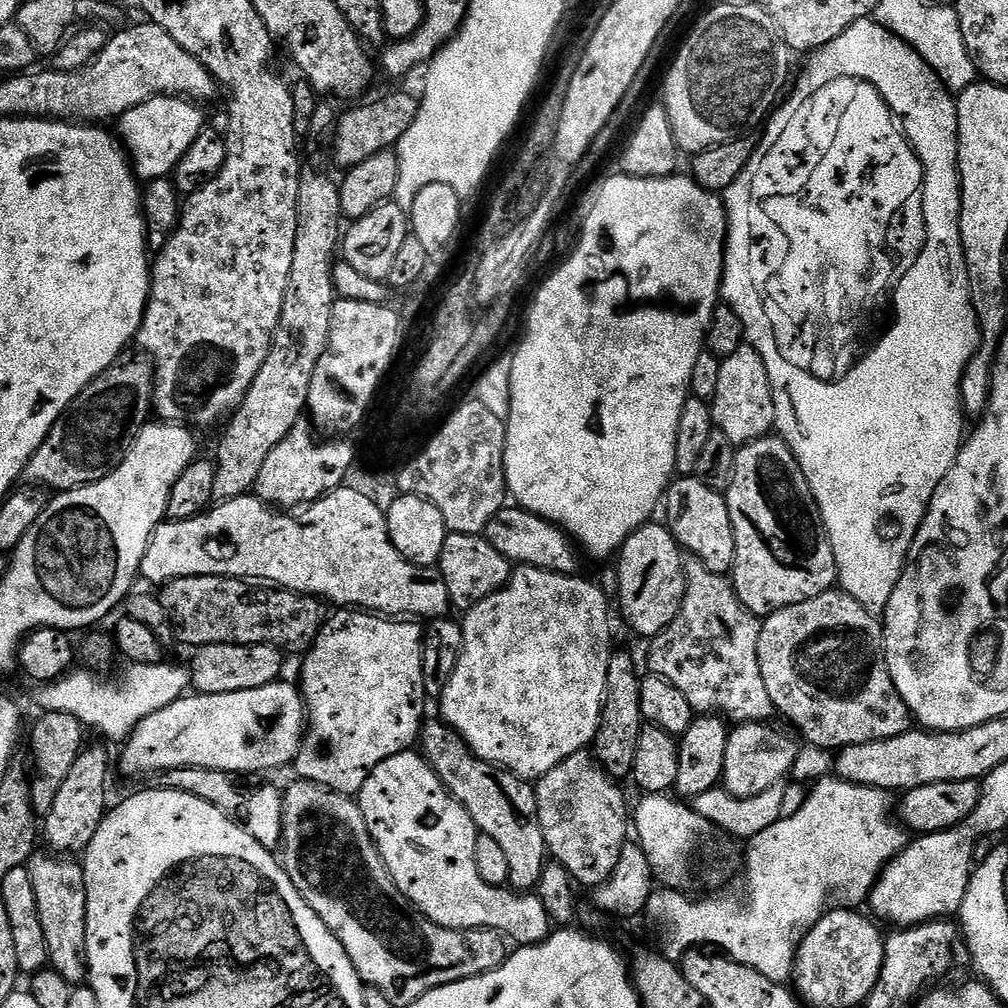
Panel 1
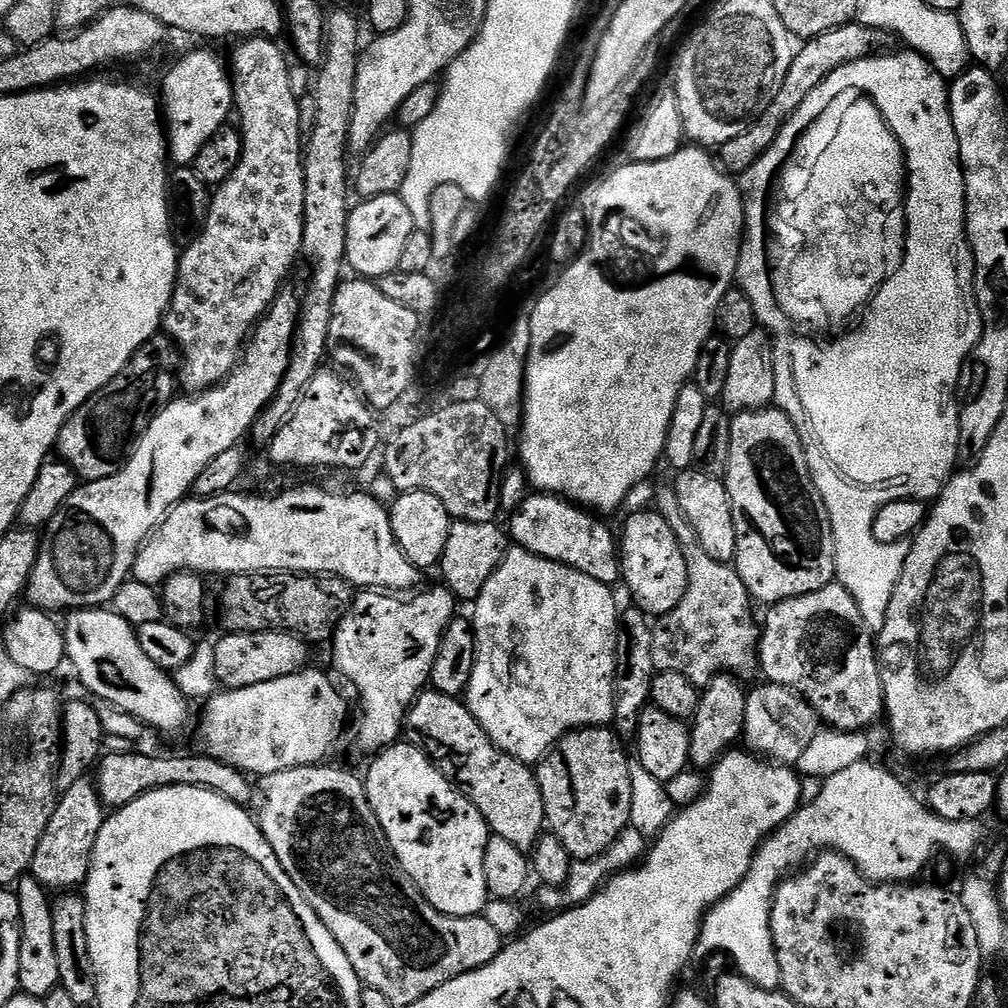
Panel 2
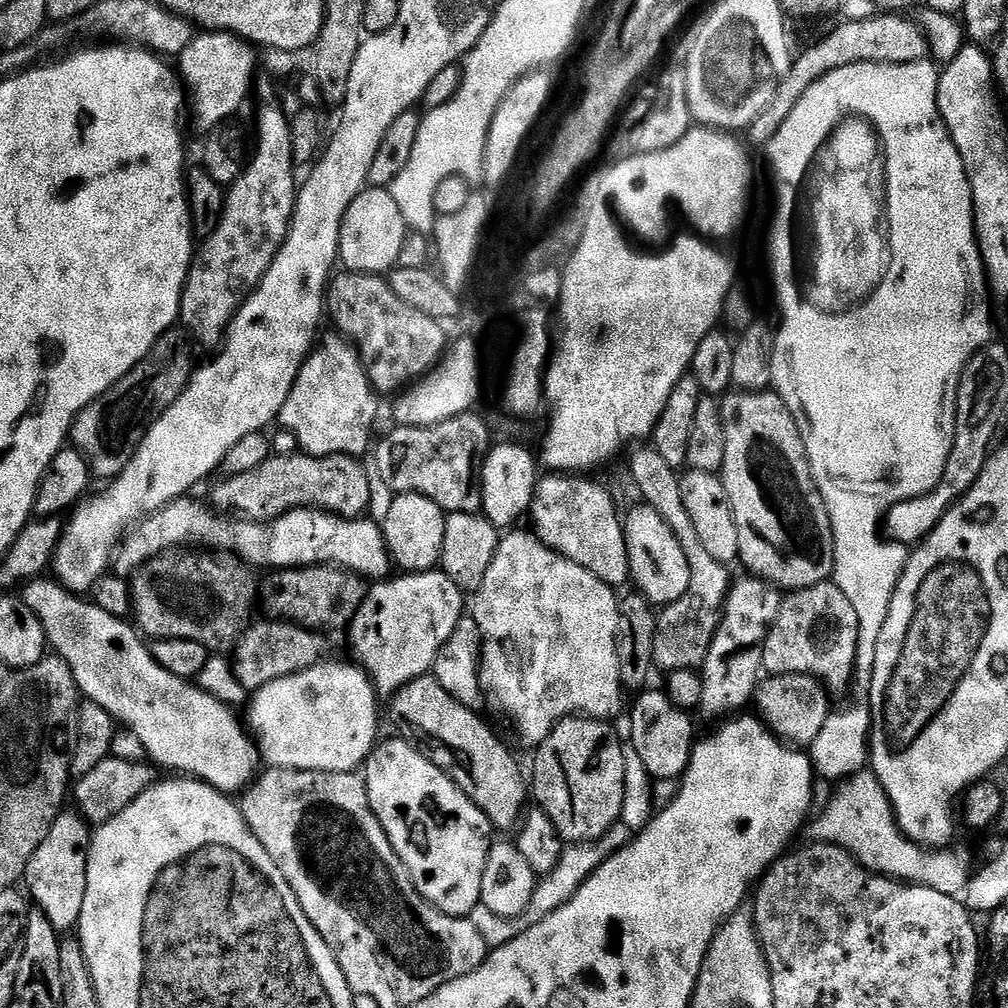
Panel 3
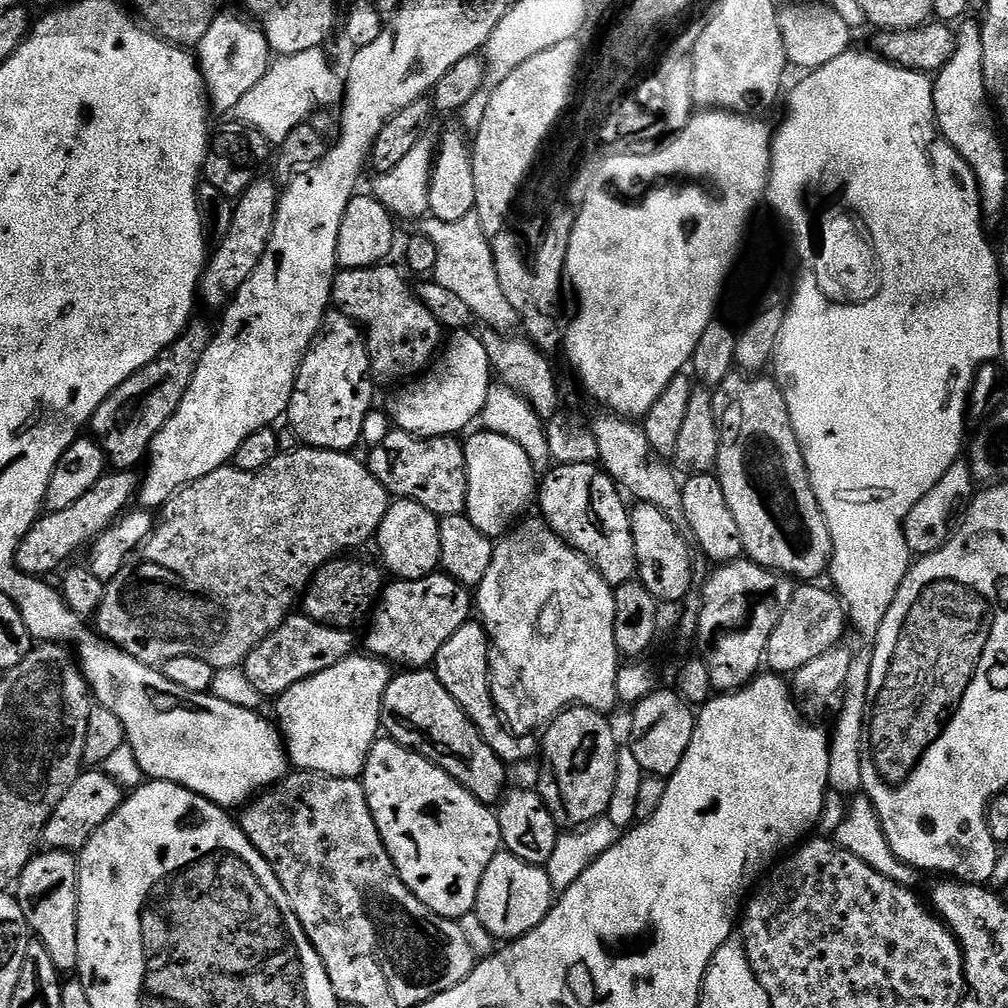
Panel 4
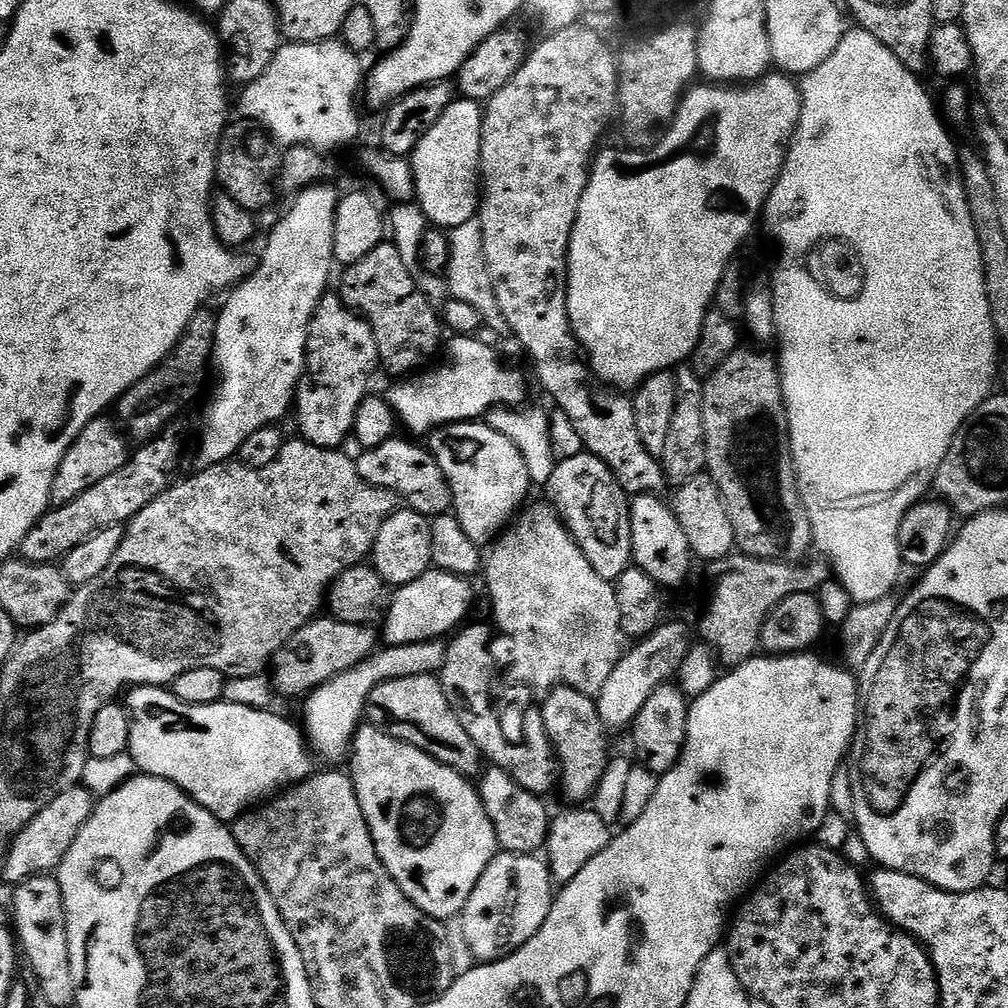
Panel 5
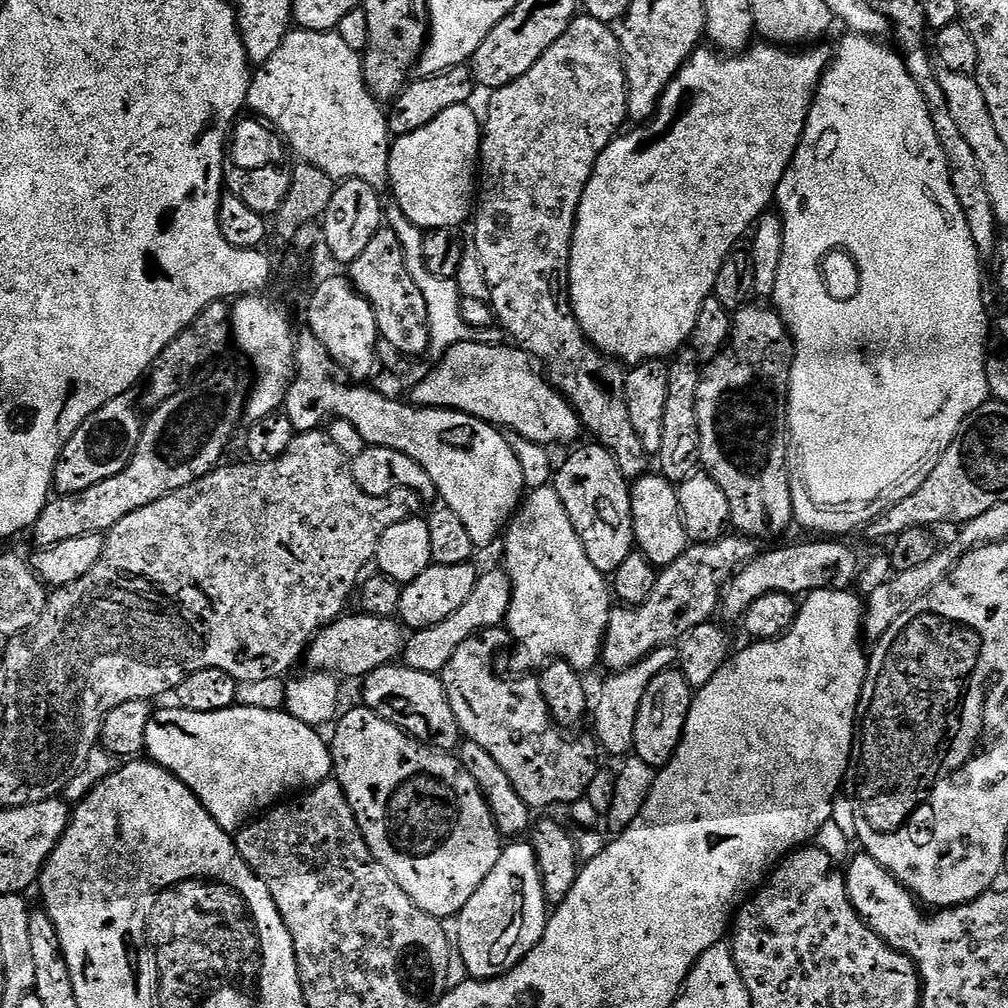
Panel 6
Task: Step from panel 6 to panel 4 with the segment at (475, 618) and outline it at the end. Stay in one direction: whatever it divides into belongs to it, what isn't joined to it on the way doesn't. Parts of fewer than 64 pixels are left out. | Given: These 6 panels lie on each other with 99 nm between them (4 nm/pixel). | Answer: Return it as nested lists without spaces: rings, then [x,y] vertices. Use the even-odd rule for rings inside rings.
[[[371,654],[363,655],[347,656],[345,660],[338,662],[338,666],[330,666],[330,670],[322,670],[322,674],[314,674],[314,678],[306,678],[290,686],[290,690],[283,692],[275,701],[274,720],[293,769],[302,772],[321,772],[323,776],[347,780],[355,780],[363,773],[364,763],[368,761],[370,750],[381,731],[382,698],[386,694],[386,686],[393,678],[387,660],[381,660]]]

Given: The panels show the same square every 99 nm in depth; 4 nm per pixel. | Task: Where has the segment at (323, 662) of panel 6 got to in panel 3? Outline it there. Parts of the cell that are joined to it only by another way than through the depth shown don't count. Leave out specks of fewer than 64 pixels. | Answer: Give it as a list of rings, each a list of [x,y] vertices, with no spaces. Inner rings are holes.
[[[268,618],[265,621],[265,624],[256,622],[245,628],[230,656],[232,670],[244,688],[255,690],[270,682],[278,682],[278,678],[298,674],[325,659],[324,651],[328,644],[321,633],[300,628],[279,618]]]

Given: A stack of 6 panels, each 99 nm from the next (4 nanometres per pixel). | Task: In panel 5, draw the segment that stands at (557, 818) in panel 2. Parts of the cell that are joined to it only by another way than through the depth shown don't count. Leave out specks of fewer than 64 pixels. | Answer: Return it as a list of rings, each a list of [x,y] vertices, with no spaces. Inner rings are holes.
[[[567,686],[555,687],[542,701],[544,705],[539,711],[558,757],[559,783],[562,788],[564,784],[564,792],[570,799],[578,800],[574,802],[591,801],[610,759],[610,751],[608,752],[610,732],[598,714],[596,701],[589,693]]]

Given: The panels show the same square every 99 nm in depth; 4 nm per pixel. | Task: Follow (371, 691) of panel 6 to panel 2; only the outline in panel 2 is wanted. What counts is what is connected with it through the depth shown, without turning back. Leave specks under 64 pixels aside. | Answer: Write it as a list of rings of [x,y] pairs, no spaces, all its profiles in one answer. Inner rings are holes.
[[[425,690],[416,697],[406,721],[409,729],[413,728],[418,735],[428,735],[433,744],[431,755],[438,761],[439,767],[450,774],[458,785],[459,791],[468,795],[468,800],[480,811],[479,819],[488,827],[492,836],[506,838],[518,851],[528,854],[535,849],[546,828],[544,819],[544,802],[542,790],[536,781],[536,773],[529,765],[508,756],[488,736],[481,734],[481,725],[472,716],[470,709],[457,697],[447,696],[435,690]]]

